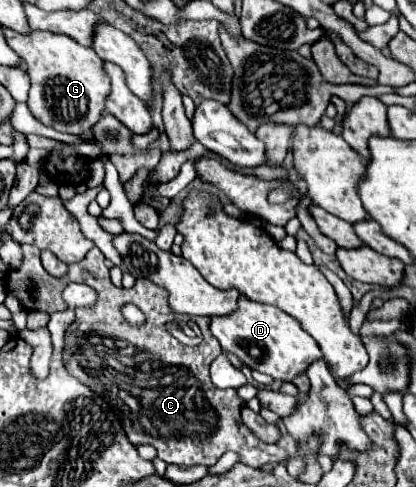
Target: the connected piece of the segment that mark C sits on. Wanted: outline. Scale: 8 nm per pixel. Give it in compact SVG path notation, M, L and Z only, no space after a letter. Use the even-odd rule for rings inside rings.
M94 246L94 248L86 254L86 258L80 262L80 268L82 268L82 274L88 272L88 278L84 278L84 282L88 280L88 284L98 292L98 302L96 302L96 308L78 308L78 310L76 310L76 320L74 320L74 324L70 324L70 330L66 330L66 336L64 336L62 362L64 362L66 370L68 370L72 376L76 376L82 384L88 384L90 390L94 390L98 396L106 398L106 402L118 412L120 422L122 422L122 428L124 428L124 432L126 432L126 436L130 438L132 444L150 444L150 446L156 448L160 460L164 460L164 462L168 462L168 464L178 464L178 466L196 466L196 464L212 466L212 464L214 464L226 450L234 450L234 452L238 452L238 454L240 454L240 462L246 464L246 466L250 466L250 468L260 468L260 466L266 464L266 462L284 462L284 460L286 460L286 452L284 452L282 448L278 448L276 444L266 444L266 442L258 440L258 438L256 438L256 436L254 436L254 434L240 422L240 408L242 408L244 402L238 398L236 390L218 390L218 388L210 382L208 368L210 368L212 360L220 356L222 348L220 348L218 340L216 340L216 338L210 334L210 330L208 330L208 318L192 318L192 320L200 326L200 330L202 330L202 338L204 338L202 344L198 344L196 348L192 348L192 346L184 346L184 344L180 344L172 334L168 334L168 330L164 328L164 324L172 320L172 312L170 312L170 308L168 308L168 300L166 300L168 294L166 294L162 288L158 288L158 286L154 286L152 282L148 282L148 278L138 278L136 284L134 284L132 288L116 288L116 286L110 282L108 268L106 268L106 264L104 264L104 256L102 256L102 252L100 252L96 246ZM126 302L138 304L138 308L142 308L142 312L146 312L146 318L148 318L148 322L146 322L146 332L140 332L138 328L132 328L132 326L122 318L122 314L120 314L120 306L126 304Z

